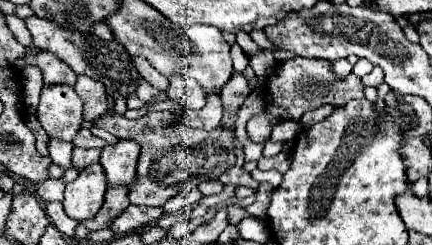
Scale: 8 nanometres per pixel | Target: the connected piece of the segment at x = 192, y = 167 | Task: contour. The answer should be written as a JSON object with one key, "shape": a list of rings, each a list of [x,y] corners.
{"shape":[[[148,112],[138,120],[128,120],[120,114],[102,114],[98,126],[112,132],[118,138],[132,138],[142,146],[138,168],[136,168],[136,182],[130,186],[130,204],[138,206],[164,206],[172,196],[178,192],[190,190],[198,186],[202,180],[218,178],[230,166],[234,166],[234,146],[232,146],[232,132],[218,128],[214,132],[204,132],[190,128],[182,114],[170,112]]]}

